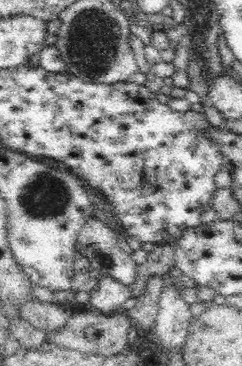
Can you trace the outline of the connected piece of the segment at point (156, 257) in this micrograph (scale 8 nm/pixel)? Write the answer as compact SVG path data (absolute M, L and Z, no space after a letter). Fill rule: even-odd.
M160 243L154 251L148 253L146 260L137 267L137 279L130 284L131 297L138 301L144 295L144 289L157 276L167 273L175 265L174 247Z

